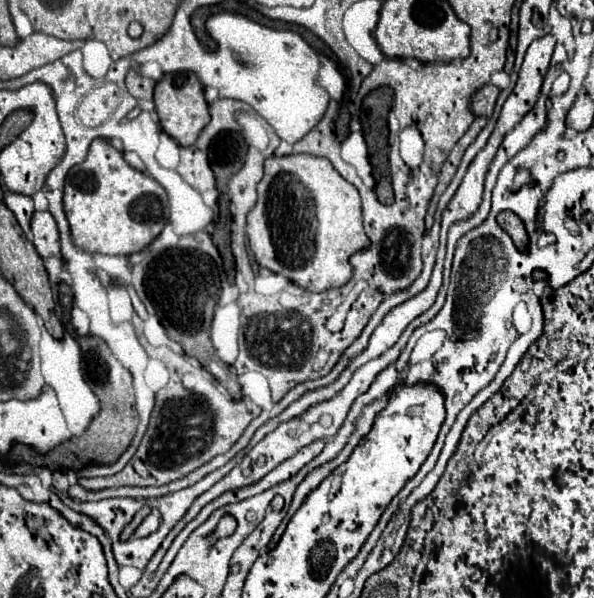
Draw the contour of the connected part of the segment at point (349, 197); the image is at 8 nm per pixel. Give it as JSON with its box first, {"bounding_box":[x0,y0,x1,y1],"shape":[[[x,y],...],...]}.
{"bounding_box":[246,154,368,292],"shape":[[[308,154],[266,158],[264,178],[258,184],[258,202],[248,212],[246,234],[250,250],[260,266],[282,274],[294,284],[312,292],[344,286],[352,278],[352,266],[348,262],[350,254],[368,246],[368,236],[362,228],[362,206],[356,186],[346,182],[334,170],[330,160]]]}

